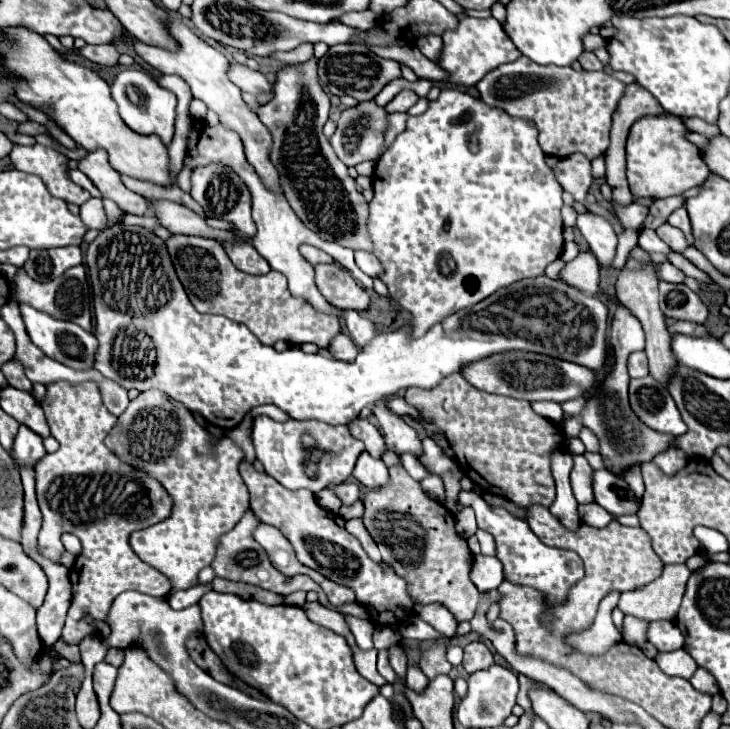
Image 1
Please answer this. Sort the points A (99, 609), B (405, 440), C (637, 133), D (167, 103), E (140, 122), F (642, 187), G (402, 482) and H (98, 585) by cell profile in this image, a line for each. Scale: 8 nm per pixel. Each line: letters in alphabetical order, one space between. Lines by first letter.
A H
B
C F
D E
G

